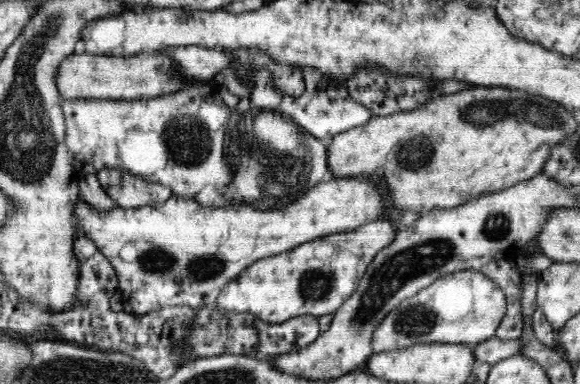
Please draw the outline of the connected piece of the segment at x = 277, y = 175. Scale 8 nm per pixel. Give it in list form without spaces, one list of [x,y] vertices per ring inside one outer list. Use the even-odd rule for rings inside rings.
[[[278,110],[262,111],[254,125],[243,118],[243,113],[235,111],[227,121],[223,148],[227,167],[232,172],[231,182],[225,186],[209,182],[204,186],[194,199],[205,208],[239,210],[241,206],[251,206],[261,212],[280,210],[295,204],[308,193],[309,187],[319,184],[328,169],[326,146]],[[235,199],[239,204],[249,205],[235,205]]]

